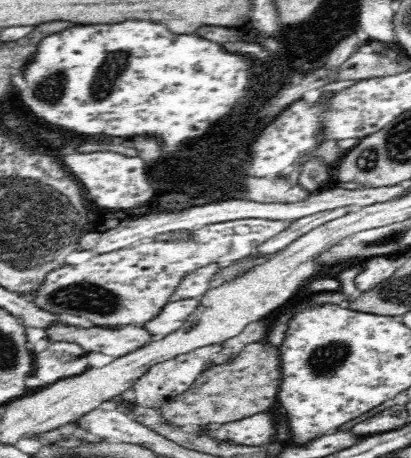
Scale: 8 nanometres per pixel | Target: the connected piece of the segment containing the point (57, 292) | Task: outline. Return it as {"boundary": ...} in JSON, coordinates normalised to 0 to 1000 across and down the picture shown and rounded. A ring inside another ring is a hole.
{"boundary":[[[603,476],[603,478],[569,478],[560,483],[545,483],[540,487],[518,487],[516,491],[499,491],[496,496],[474,500],[465,504],[465,515],[455,520],[423,520],[421,524],[363,524],[348,526],[345,531],[331,531],[326,537],[316,537],[309,541],[285,544],[282,548],[270,548],[263,552],[251,552],[236,557],[231,563],[219,570],[209,570],[204,576],[190,579],[163,579],[156,576],[129,592],[117,594],[117,603],[107,614],[105,622],[73,646],[63,646],[63,642],[49,642],[54,648],[71,648],[73,657],[80,657],[88,668],[102,672],[102,677],[112,677],[131,688],[190,688],[190,692],[207,692],[224,705],[229,712],[258,714],[258,716],[287,716],[304,712],[333,712],[348,714],[355,705],[372,701],[375,692],[389,683],[389,675],[404,666],[404,662],[414,659],[416,646],[428,638],[428,631],[438,616],[448,611],[453,600],[489,587],[491,583],[504,583],[506,576],[535,576],[552,579],[569,570],[582,570],[582,566],[599,563],[608,557],[620,557],[628,552],[628,539],[637,535],[637,531],[647,531],[655,522],[662,522],[667,513],[676,513],[676,509],[686,509],[691,500],[701,500],[706,496],[706,480],[659,480],[642,476]]]}

